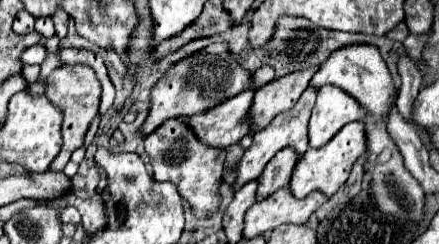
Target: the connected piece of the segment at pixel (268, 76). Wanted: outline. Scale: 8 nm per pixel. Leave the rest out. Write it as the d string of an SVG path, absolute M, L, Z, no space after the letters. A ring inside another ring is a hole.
M264 65L262 69L258 69L256 73L254 73L254 83L256 83L256 87L262 87L262 85L266 85L266 83L270 83L272 79L274 79L274 69L270 67L270 65Z

